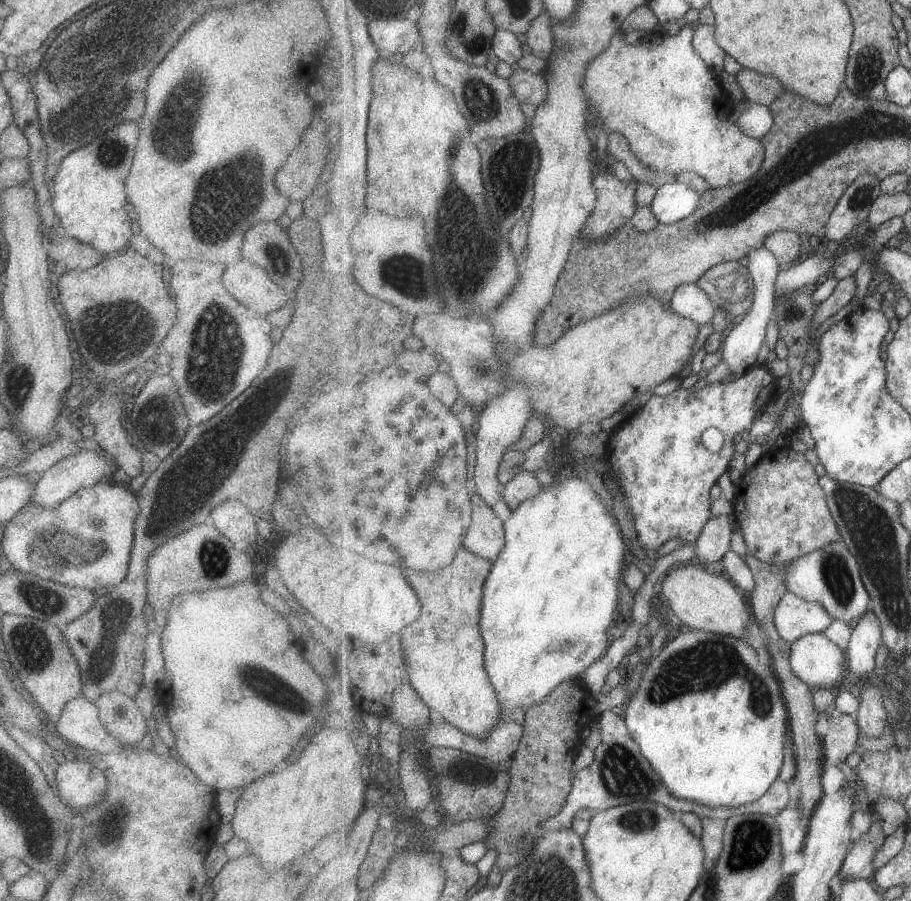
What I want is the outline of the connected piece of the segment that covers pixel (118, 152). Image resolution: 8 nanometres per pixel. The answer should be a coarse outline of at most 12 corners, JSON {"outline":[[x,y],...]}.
{"outline":[[135,122],[64,156],[50,184],[62,232],[124,250]]}

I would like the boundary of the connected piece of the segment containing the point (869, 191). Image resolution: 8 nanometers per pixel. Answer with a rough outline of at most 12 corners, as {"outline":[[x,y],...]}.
{"outline":[[867,171],[843,193],[827,240],[843,241],[868,220],[882,180]]}

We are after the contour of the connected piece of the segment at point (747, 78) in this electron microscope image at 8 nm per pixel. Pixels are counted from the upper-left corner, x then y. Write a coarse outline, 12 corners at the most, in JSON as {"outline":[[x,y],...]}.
{"outline":[[743,69],[745,98],[769,106],[789,91],[777,77]]}

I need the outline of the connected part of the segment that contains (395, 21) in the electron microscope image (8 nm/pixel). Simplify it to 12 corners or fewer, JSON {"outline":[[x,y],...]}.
{"outline":[[373,20],[379,50],[407,54],[422,46],[417,22]]}

